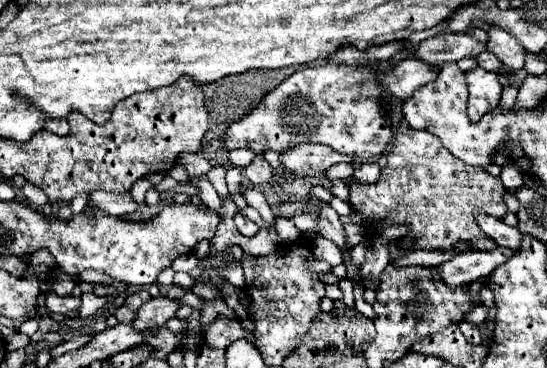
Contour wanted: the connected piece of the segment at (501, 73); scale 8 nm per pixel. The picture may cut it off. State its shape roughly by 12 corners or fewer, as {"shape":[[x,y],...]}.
{"shape":[[506,65],[496,69],[502,87],[516,87],[524,81],[512,81],[516,69],[510,69]]}

